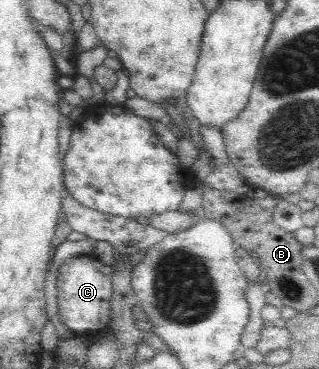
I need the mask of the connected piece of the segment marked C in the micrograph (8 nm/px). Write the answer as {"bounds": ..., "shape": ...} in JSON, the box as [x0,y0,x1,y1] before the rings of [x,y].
{"bounds":[56,254,113,335],"shape":[[[93,254],[72,256],[61,264],[56,278],[57,309],[59,321],[76,335],[104,332],[109,329],[111,320],[110,300],[113,292],[111,265],[106,265]]]}

